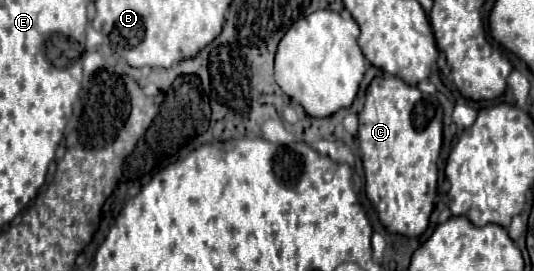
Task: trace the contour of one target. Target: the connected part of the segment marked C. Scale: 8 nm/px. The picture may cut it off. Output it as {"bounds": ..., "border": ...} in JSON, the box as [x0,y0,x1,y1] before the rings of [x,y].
{"bounds":[357,77,443,235],"border":[[[375,77],[367,89],[365,107],[359,113],[357,141],[365,169],[365,195],[369,201],[379,201],[377,213],[381,223],[399,235],[421,235],[429,225],[433,211],[433,197],[437,189],[437,159],[443,143],[443,111],[433,95],[421,93],[417,87],[407,85],[399,77]]]}

